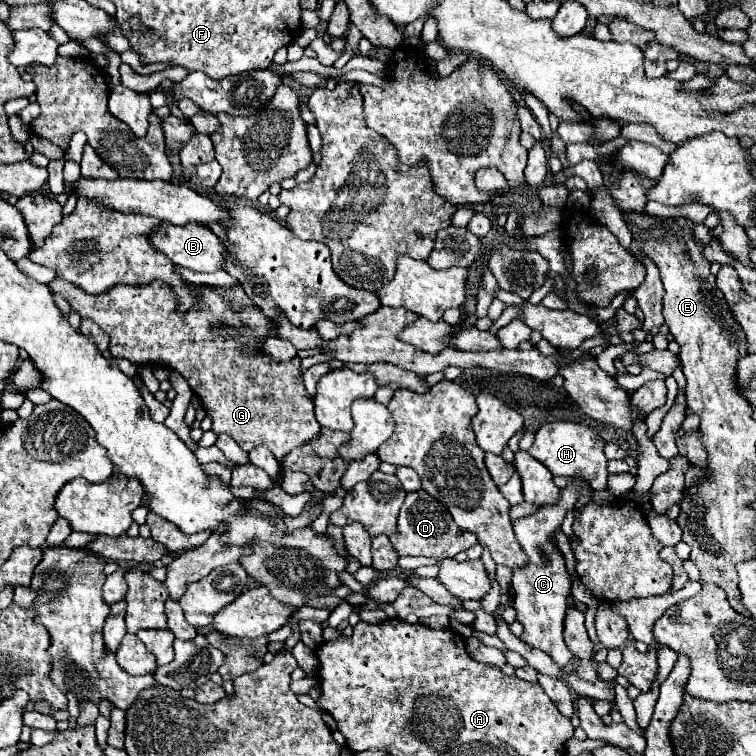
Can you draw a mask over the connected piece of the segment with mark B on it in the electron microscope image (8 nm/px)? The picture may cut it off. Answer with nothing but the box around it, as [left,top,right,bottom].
[149,222,225,272]

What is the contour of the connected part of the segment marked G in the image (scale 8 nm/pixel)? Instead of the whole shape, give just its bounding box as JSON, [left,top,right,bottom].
[49,280,321,462]

